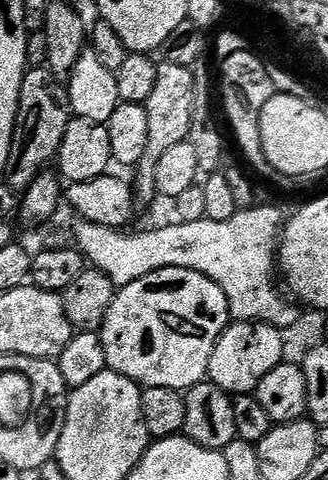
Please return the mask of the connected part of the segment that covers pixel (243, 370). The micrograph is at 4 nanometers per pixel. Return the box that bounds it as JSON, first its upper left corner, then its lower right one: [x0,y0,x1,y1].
[207,321,284,395]

